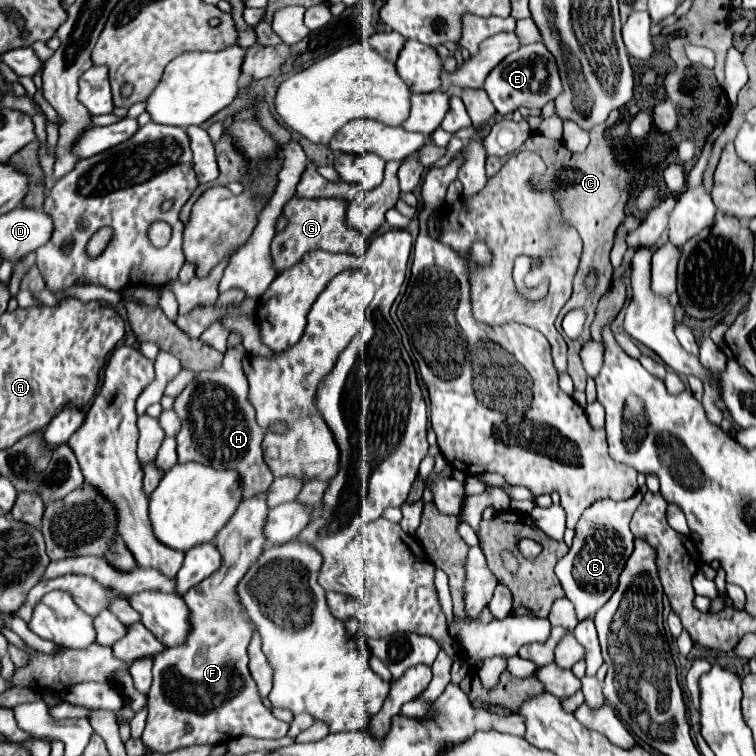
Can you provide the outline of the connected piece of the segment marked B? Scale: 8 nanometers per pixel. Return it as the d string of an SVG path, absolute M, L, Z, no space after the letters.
M637 491L631 499L625 501L597 501L579 519L573 545L555 567L565 595L575 605L577 617L593 615L597 609L601 609L603 603L607 603L611 593L617 589L617 579L633 551L633 533L629 529L629 521L635 509L639 507L641 499L643 493Z

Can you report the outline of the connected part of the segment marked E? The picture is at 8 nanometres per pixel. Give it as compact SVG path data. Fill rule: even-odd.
M533 43L517 49L515 53L509 53L485 79L483 83L489 99L493 101L497 113L509 115L521 105L533 105L543 107L551 99L555 99L561 93L561 79L557 73L557 65L553 55L547 51L543 43Z

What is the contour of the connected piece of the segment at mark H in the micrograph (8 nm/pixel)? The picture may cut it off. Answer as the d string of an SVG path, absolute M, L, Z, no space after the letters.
M233 347L227 349L223 365L215 371L201 371L199 375L193 377L193 381L175 397L173 403L173 411L177 413L177 417L181 419L183 427L177 433L177 461L179 463L201 463L201 465L211 465L213 469L235 469L243 481L243 499L255 497L257 493L265 493L269 489L269 485L273 483L273 473L267 467L267 463L263 461L263 449L261 449L261 441L263 441L263 429L257 425L255 421L255 409L247 399L247 377L243 373L243 357L247 355L245 347Z

